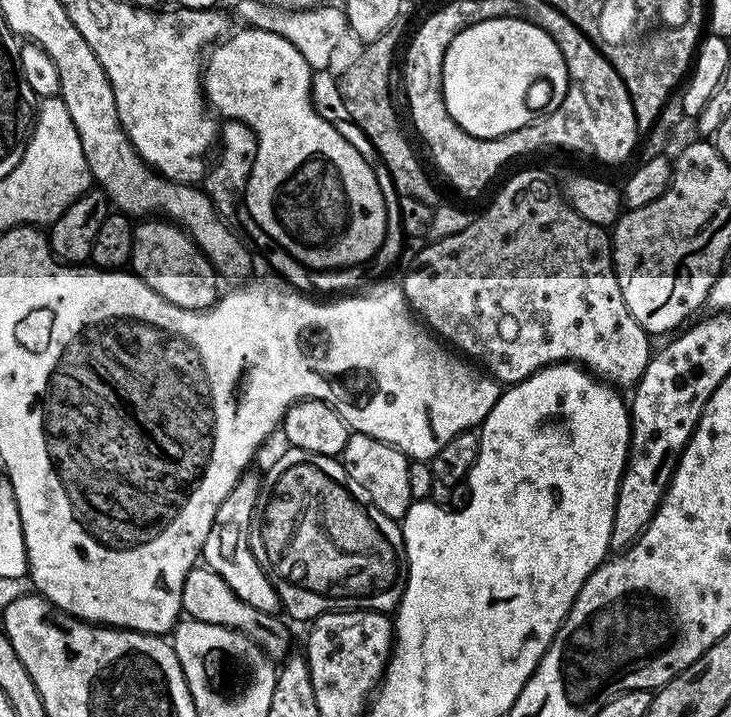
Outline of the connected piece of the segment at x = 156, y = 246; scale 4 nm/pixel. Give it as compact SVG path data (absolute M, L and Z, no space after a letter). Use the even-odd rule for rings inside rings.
M148 218L137 223L135 229L130 268L150 290L186 310L207 310L216 303L217 270L179 224L164 218Z

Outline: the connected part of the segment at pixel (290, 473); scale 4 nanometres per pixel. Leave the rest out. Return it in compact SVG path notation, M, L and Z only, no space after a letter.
M291 446L285 447L285 452L273 462L268 468L268 473L263 473L260 482L260 493L256 499L256 508L252 512L250 522L250 550L254 550L254 558L262 566L262 570L270 578L270 582L276 588L276 593L280 595L280 603L283 611L288 611L296 620L311 622L324 612L334 612L337 610L364 610L369 612L391 613L400 605L400 599L404 593L404 587L408 581L408 559L404 549L404 533L401 525L395 520L391 520L378 506L372 504L370 494L346 474L343 463L339 459L323 456L322 454L310 454L301 448Z

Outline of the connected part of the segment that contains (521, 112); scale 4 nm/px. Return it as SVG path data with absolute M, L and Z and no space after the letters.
M499 16L478 22L459 32L446 50L446 58L442 62L442 90L446 110L450 110L450 118L454 118L454 122L458 122L466 134L483 140L505 136L525 128L541 113L554 111L566 94L568 71L558 46L550 34L543 32L531 19L520 19L516 16Z

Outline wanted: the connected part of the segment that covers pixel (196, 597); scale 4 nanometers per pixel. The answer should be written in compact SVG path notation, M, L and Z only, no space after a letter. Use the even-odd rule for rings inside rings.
M197 566L186 574L186 582L182 586L182 612L189 620L210 622L218 626L236 628L242 634L249 636L267 656L284 658L289 655L288 628L278 619L277 615L268 612L259 612L249 603L242 602L217 572L207 566ZM280 656L280 657L279 657Z

